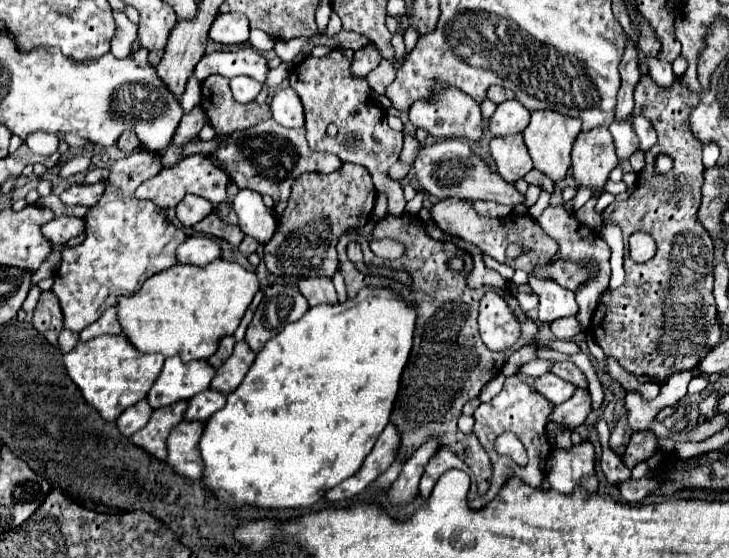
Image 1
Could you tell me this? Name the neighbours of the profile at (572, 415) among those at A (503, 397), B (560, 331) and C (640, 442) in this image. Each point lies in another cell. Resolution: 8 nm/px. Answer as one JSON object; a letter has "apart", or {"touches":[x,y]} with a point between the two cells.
{"A":{"touches":[550,414]},"B":"apart","C":"apart"}

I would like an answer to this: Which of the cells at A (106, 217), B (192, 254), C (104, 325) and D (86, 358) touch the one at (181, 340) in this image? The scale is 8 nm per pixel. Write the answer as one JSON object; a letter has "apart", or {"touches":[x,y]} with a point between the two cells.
{"A":{"touches":[144,282]},"B":{"touches":[199,265]},"C":{"touches":[118,320]},"D":{"touches":[140,350]}}

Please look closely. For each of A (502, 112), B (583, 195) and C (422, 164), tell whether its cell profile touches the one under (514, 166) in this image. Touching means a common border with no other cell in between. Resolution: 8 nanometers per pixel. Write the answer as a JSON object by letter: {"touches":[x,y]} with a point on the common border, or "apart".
{"A":{"touches":[508,134]},"B":"apart","C":{"touches":[499,174]}}

